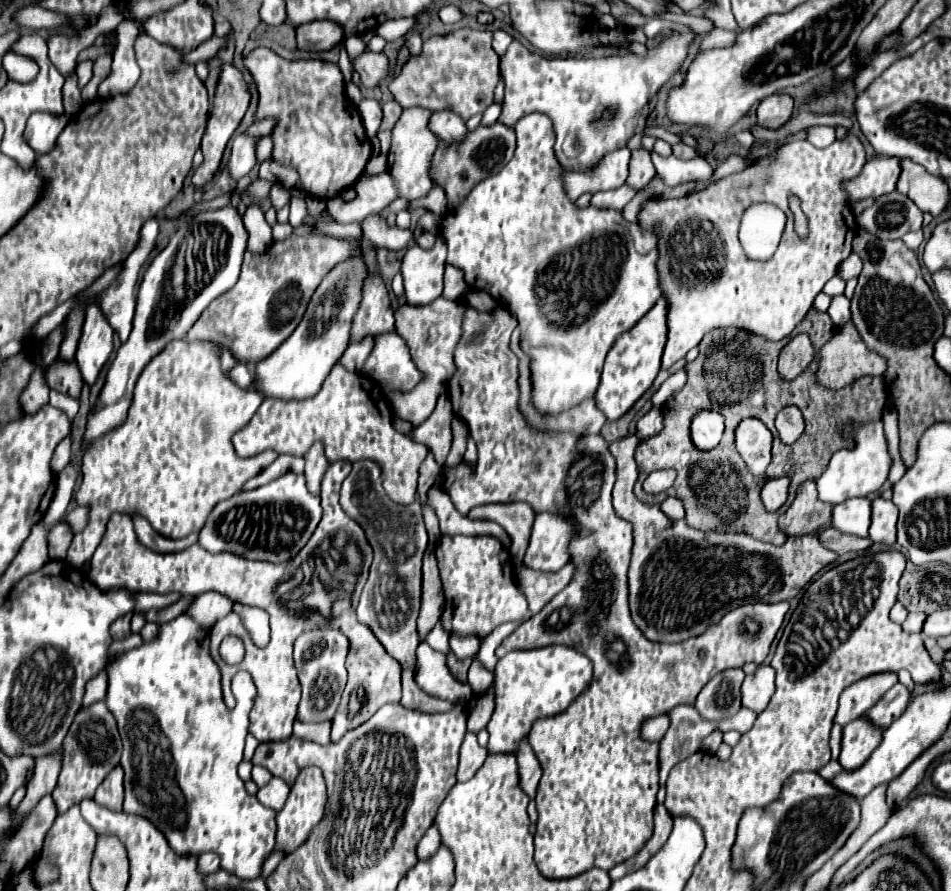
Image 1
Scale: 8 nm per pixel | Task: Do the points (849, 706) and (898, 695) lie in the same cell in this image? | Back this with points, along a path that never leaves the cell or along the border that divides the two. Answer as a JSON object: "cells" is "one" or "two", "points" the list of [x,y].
{"cells":"two","points":[[865,716],[866,711],[868,711],[868,709],[872,707],[874,703],[877,703],[880,700],[880,697],[883,697],[897,682],[899,682]]}

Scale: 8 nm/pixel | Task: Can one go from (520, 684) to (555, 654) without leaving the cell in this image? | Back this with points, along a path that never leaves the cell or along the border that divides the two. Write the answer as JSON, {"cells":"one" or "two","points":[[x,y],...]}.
{"cells":"one","points":[[533,657],[551,661]]}

